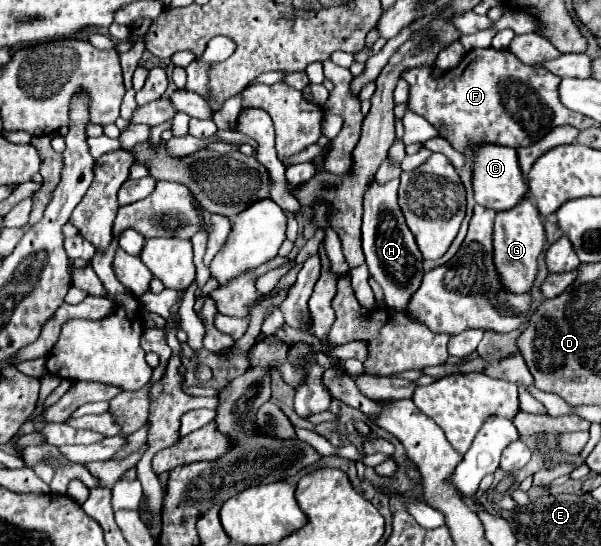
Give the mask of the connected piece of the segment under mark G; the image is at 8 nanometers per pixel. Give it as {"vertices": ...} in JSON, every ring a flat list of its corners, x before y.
{"vertices":[[528,195,516,207,496,213,492,245,494,245,494,267,500,277,502,287,508,293,528,291,532,287,536,271,538,271,538,265,536,265,538,255,546,249,544,227,542,227,538,209,536,209,536,205,532,205]]}

